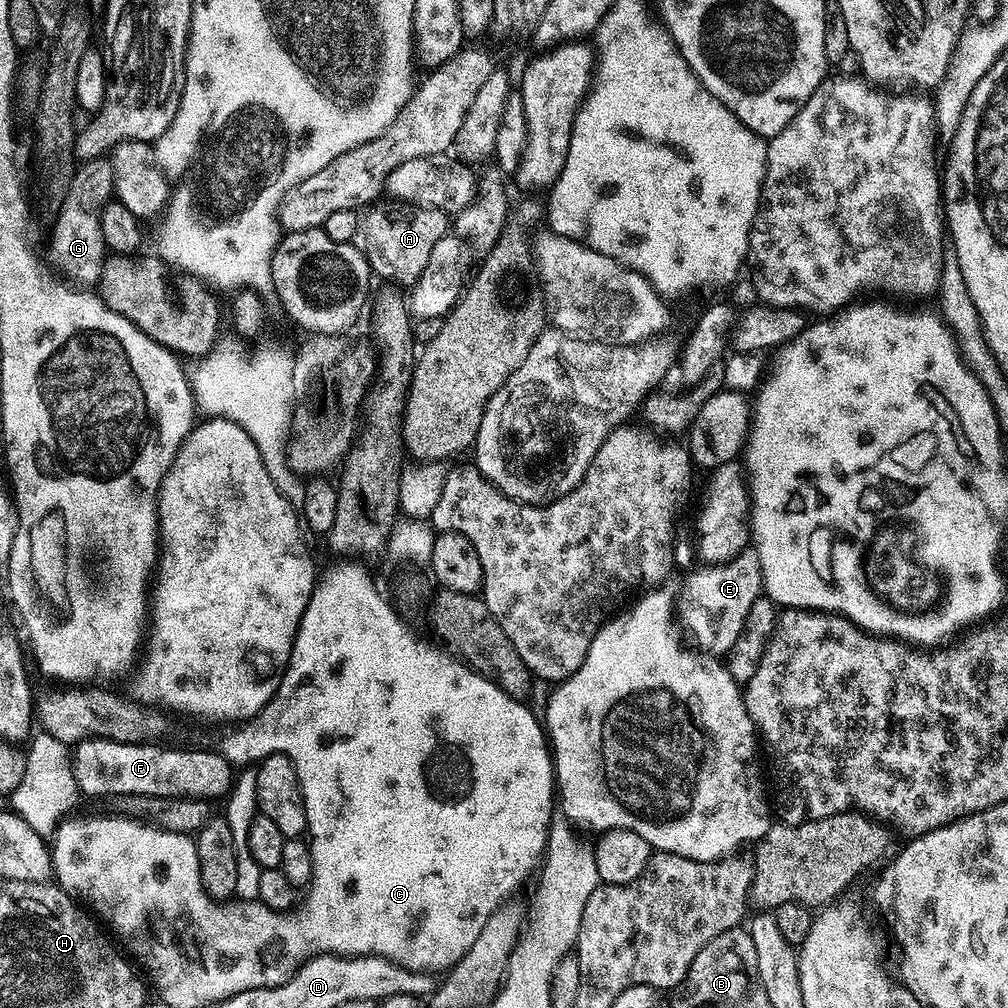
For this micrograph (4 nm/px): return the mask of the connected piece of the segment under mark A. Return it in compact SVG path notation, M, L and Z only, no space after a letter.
M413 202L384 203L373 203L363 213L362 236L368 239L369 249L367 248L367 251L371 253L371 263L379 271L381 268L386 275L401 280L401 282L396 281L401 285L411 286L422 274L422 270L426 268L426 261L430 258L430 253L434 250L438 238L449 235L450 216L449 213L443 212L441 208Z

